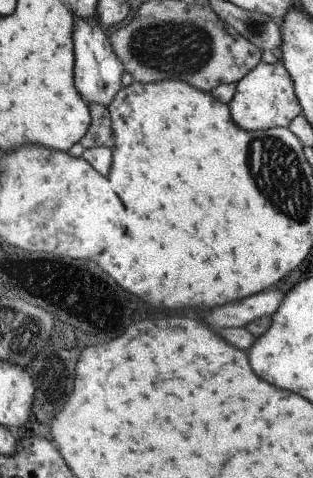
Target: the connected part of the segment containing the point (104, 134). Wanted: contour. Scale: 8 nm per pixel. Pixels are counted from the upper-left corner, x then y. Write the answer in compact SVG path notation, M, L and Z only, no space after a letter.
M89 104L92 122L87 133L80 139L85 149L97 146L113 147L114 131L110 111L101 104Z

